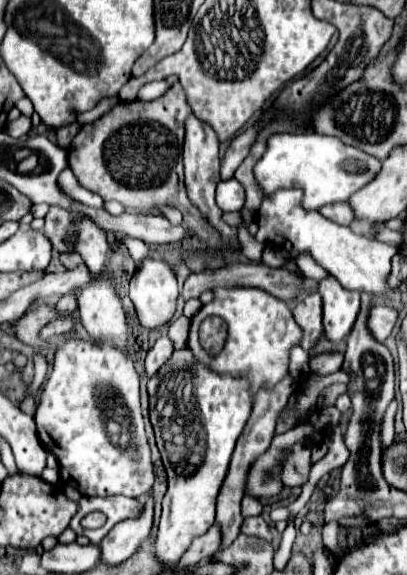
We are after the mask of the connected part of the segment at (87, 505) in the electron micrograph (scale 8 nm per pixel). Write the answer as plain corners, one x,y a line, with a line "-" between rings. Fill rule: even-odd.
84,496
78,502
78,512
70,522
70,528
76,534
84,534
88,538
94,538
94,530
84,530
80,526
80,520
90,514
90,512
104,512
108,516
108,522
116,524
122,522
126,518
136,518
138,514
142,514
142,504
136,498
128,498
128,496
104,496
104,498
88,498

